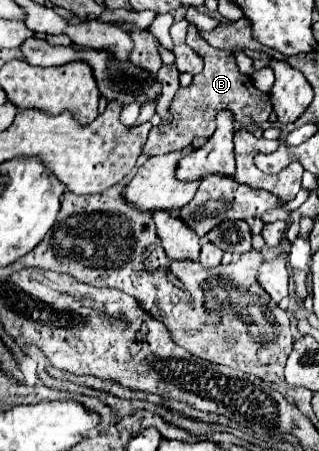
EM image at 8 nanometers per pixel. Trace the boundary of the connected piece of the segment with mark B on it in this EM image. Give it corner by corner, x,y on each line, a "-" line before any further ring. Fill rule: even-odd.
194,25
188,27
186,45
190,45
198,55
204,55
204,71
194,77
190,87
178,89
178,93
172,101
172,107
170,107
172,125
158,125
150,131
148,141
142,149
142,153
146,153
146,155
180,151
180,149
192,145
192,141
196,137
208,139
216,131
216,115
224,109
230,111
234,121
238,121
244,129
260,127
272,113
272,103
270,103
268,93
258,91
254,87
252,79
240,73
234,55
208,47
208,43
204,43
204,39
200,39
200,35
196,33

